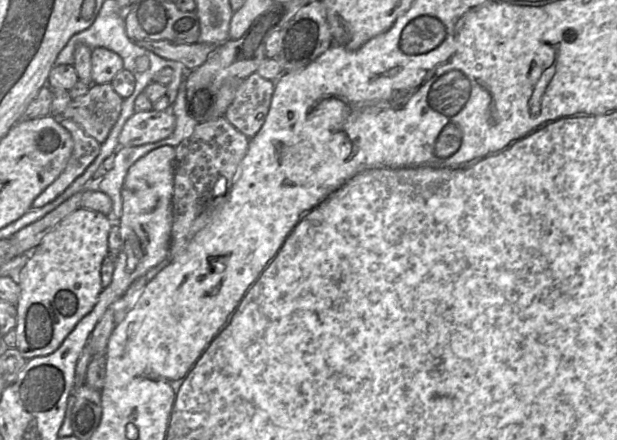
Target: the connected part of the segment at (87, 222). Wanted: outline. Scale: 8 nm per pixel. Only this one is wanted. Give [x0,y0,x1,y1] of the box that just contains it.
[16,208,111,359]

